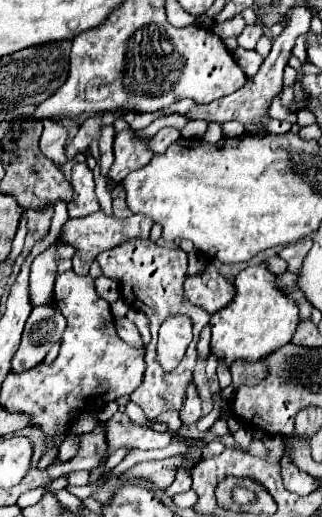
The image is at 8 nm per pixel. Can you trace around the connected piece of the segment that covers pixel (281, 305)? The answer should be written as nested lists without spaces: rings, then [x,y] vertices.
[[[267,262],[243,268],[235,276],[233,286],[235,298],[231,306],[225,306],[211,316],[211,350],[217,354],[217,358],[223,358],[227,366],[231,366],[235,360],[255,362],[261,356],[271,354],[273,350],[291,342],[299,322],[297,304],[293,298],[283,294],[277,284],[277,274],[267,268]]]

